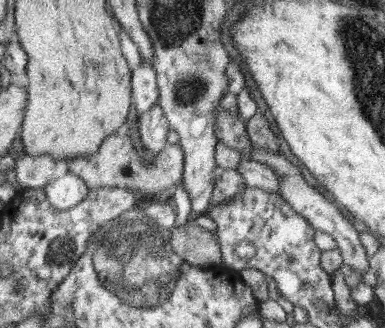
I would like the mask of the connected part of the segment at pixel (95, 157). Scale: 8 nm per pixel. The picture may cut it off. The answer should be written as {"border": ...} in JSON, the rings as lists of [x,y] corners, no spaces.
{"border":[[[110,134],[104,138],[96,153],[86,156],[76,156],[67,161],[68,172],[79,175],[91,190],[101,187],[125,187],[136,191],[136,194],[149,198],[154,194],[160,195],[163,191],[170,193],[183,179],[184,152],[181,145],[166,144],[152,162],[146,162],[138,156],[130,136]]]}

